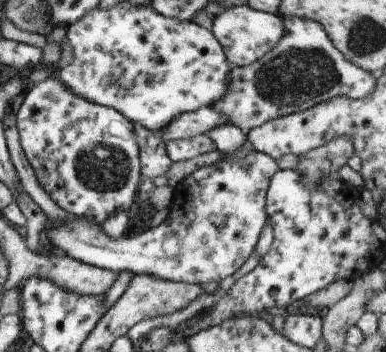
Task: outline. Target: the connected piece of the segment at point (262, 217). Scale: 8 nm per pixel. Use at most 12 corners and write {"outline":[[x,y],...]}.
{"outline":[[249,143],[177,183],[166,220],[115,239],[47,221],[54,250],[203,285],[233,275],[268,217],[274,157]]}

